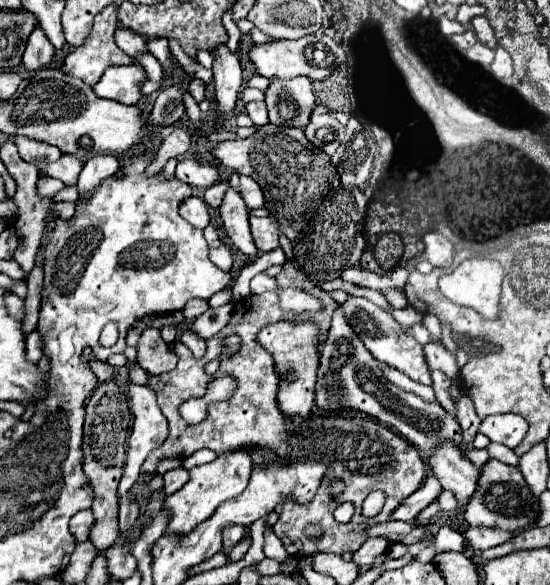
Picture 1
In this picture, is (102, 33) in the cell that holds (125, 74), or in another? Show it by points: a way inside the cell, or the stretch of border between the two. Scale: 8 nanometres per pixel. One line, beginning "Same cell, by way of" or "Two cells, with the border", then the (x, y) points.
Two cells, with the border (93, 88), (97, 83), (99, 83), (101, 77), (103, 76), (103, 73), (109, 67), (115, 65), (130, 65), (131, 63), (135, 62)

